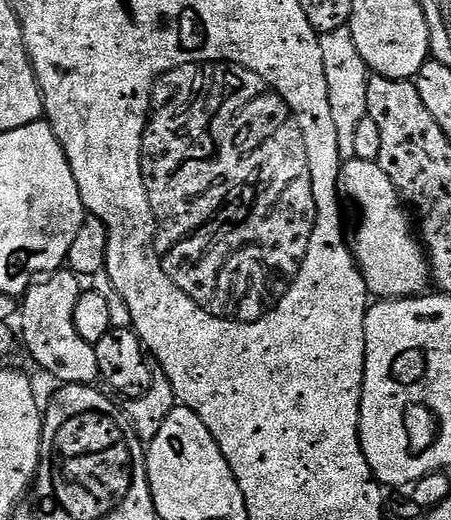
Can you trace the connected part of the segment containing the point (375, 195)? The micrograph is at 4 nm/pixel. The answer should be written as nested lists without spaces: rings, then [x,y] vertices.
[[[345,161],[342,165],[342,189],[347,196],[349,193],[356,200],[356,205],[360,208],[356,245],[354,241],[354,260],[360,268],[360,274],[364,276],[369,294],[376,299],[401,299],[423,294],[430,285],[430,262],[414,232],[413,222],[412,225],[408,222],[409,210],[402,204],[394,183],[390,183],[390,175],[386,175],[386,171],[382,171],[380,164],[374,161]]]

